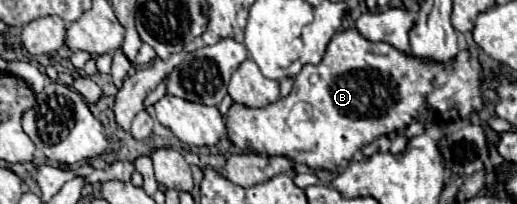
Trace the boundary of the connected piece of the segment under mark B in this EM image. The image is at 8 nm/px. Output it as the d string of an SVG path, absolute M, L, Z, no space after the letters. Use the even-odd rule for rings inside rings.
M355 28L341 30L331 38L321 62L317 66L313 64L303 66L299 76L295 76L293 90L287 98L279 98L277 102L267 104L265 108L249 108L233 102L233 106L225 114L227 136L233 142L233 146L241 150L251 150L267 156L287 156L293 162L307 164L310 168L335 170L339 164L353 160L355 152L361 146L373 142L383 134L391 134L405 128L413 118L421 118L423 122L431 116L441 120L449 118L465 120L469 118L471 112L479 110L483 106L479 90L479 74L475 68L471 68L469 58L471 58L469 50L461 50L459 58L455 58L455 70L439 70L439 66L423 66L423 62L395 50L389 44L369 42ZM297 102L307 102L311 106L311 112L301 122L287 122L291 108Z

